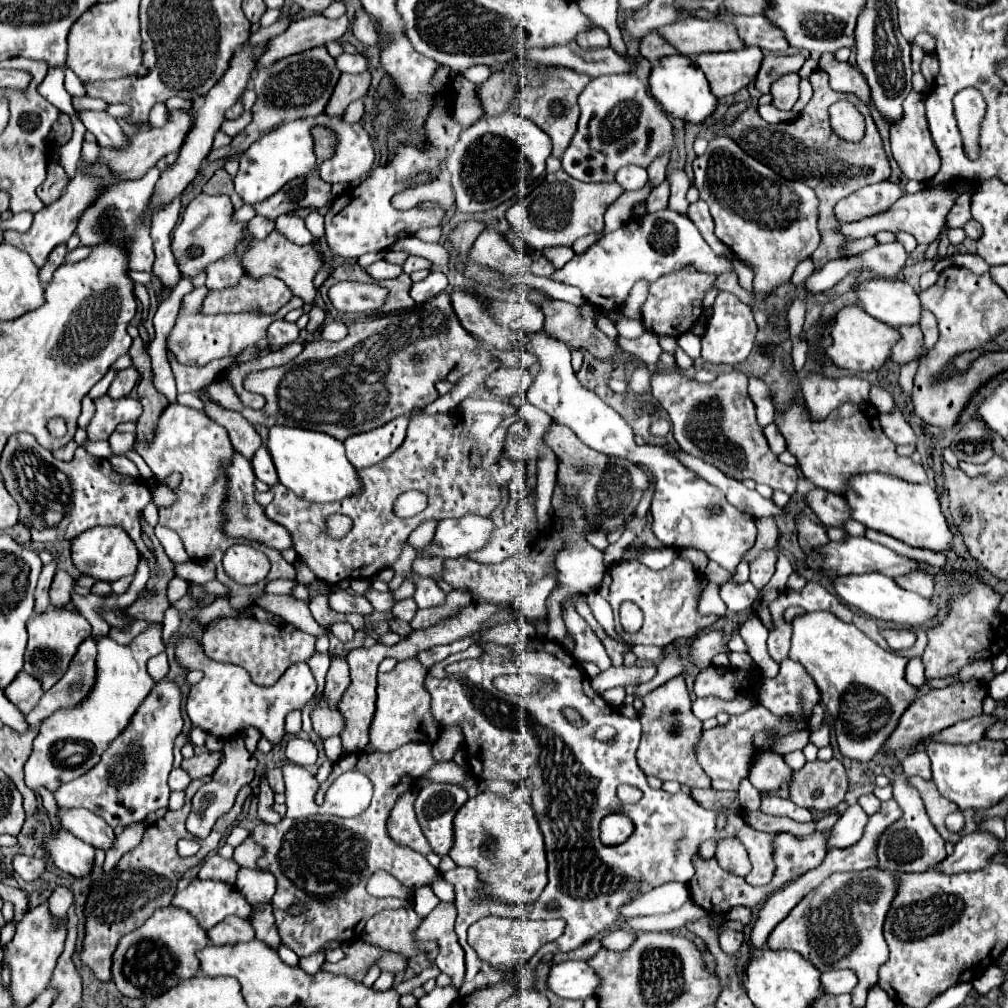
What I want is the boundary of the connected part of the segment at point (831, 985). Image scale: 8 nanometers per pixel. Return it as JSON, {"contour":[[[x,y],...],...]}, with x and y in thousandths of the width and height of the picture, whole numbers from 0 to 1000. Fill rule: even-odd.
{"contour":[[[832,961],[832,963],[816,965],[814,973],[818,977],[818,983],[826,985],[826,987],[830,987],[830,985],[842,985],[852,975],[850,965],[846,961]]]}

